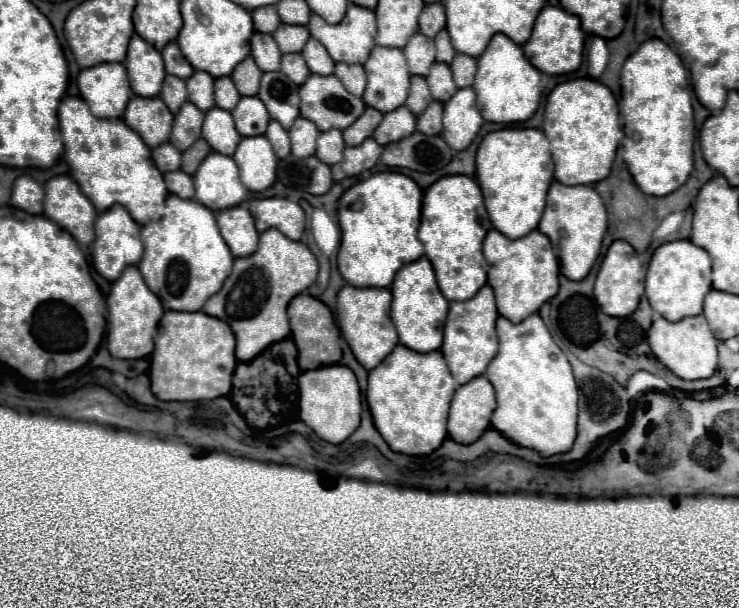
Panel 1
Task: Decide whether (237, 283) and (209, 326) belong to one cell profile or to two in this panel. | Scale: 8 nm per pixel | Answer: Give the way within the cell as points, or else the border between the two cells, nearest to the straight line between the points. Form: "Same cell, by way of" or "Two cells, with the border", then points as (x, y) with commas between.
Two cells, with the border (202, 311), (210, 316), (214, 316), (214, 318), (224, 320), (232, 328), (233, 335), (236, 337), (235, 355), (239, 362)

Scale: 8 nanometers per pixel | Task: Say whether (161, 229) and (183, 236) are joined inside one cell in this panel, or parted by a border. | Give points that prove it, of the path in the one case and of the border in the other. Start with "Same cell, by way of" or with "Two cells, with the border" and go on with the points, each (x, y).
Same cell, by way of (172, 235)

